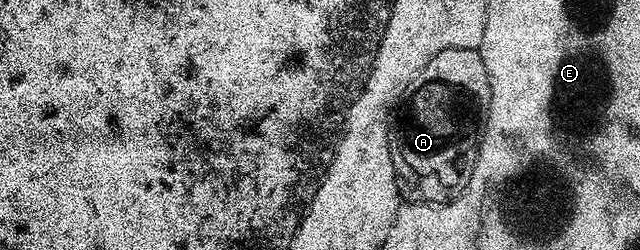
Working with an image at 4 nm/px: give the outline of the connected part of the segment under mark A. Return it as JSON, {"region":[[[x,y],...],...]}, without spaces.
{"region":[[[474,47],[442,49],[410,81],[388,124],[396,186],[404,203],[448,203],[462,194],[476,164],[491,100],[486,65]]]}

